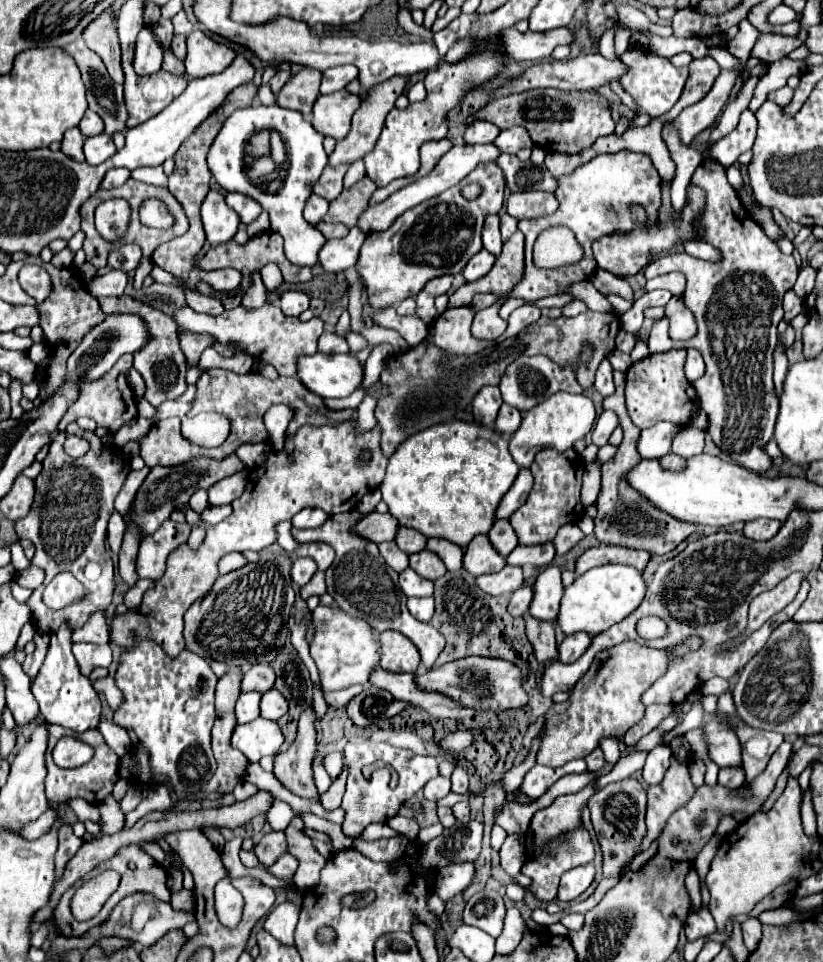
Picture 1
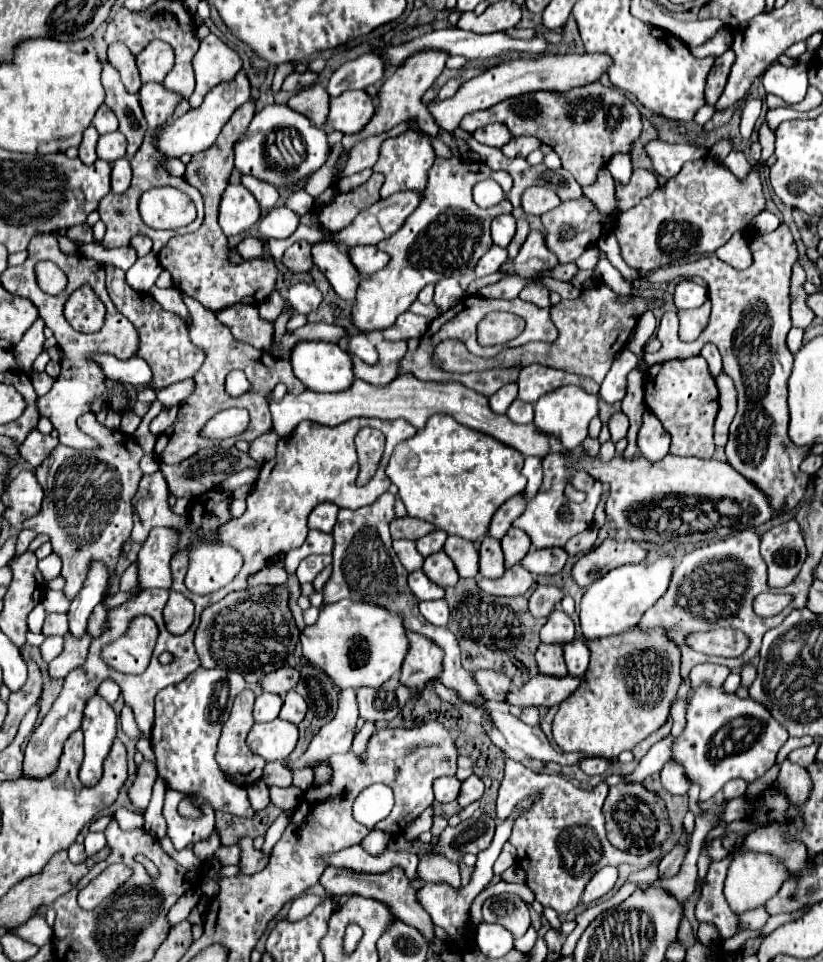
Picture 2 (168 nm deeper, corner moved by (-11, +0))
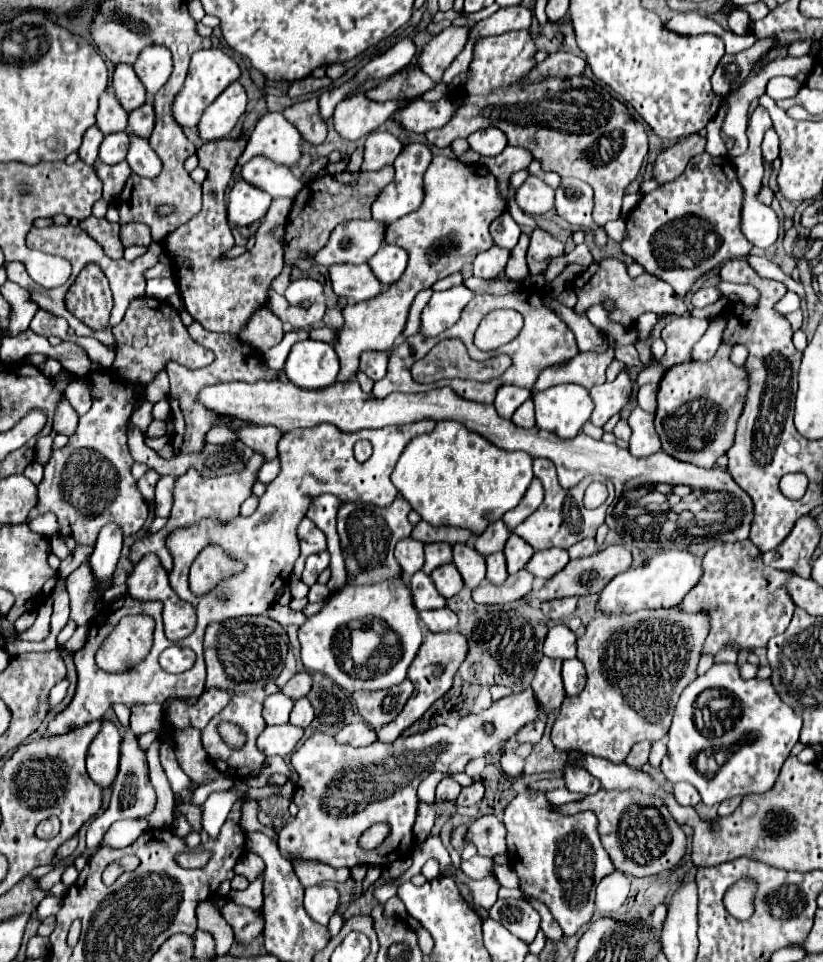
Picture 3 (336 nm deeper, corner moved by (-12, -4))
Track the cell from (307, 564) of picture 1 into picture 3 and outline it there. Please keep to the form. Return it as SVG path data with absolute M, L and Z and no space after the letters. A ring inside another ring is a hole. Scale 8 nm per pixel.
M326 550L320 552L320 554L308 556L308 558L306 558L304 572L302 572L302 582L304 582L306 586L312 586L312 584L318 580L320 572L328 568L328 564L330 564L330 554L328 554Z

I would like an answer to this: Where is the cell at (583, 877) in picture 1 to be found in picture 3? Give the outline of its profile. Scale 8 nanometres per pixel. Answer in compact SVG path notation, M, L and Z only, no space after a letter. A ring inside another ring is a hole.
M612 872L596 886L596 910L608 914L618 910L630 892L630 878L622 872Z

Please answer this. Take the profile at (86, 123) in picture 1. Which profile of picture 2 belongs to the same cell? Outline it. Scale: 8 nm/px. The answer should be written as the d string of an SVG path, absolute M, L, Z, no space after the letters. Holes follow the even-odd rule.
M103 104L103 106L97 110L95 118L93 118L93 126L97 128L99 134L115 132L115 130L117 130L117 118L115 118L115 114L111 114L111 110Z

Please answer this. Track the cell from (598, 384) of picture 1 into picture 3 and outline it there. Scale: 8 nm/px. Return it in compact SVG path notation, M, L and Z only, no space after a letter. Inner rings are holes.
M622 370L614 382L604 382L590 390L590 396L596 404L590 422L594 426L604 426L614 414L618 414L630 400L634 388L634 380L628 370Z

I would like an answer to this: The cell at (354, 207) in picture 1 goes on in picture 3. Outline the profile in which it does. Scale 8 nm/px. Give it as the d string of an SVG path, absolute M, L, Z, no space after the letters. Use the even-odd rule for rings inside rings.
M386 166L378 172L338 172L338 174L324 174L310 182L306 182L304 190L294 198L292 210L288 214L288 222L284 228L284 270L272 280L272 288L278 294L290 284L290 272L294 266L300 270L308 270L314 264L314 256L318 250L324 248L332 230L348 220L368 220L370 206L378 198L380 190L388 186L394 178L394 168Z

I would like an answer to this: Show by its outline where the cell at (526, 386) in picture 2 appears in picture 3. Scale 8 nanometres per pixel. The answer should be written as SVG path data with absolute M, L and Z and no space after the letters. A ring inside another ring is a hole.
M606 350L602 354L596 352L580 352L578 356L574 356L572 360L560 364L560 366L550 366L546 370L542 370L542 374L538 376L538 382L534 384L534 392L536 390L546 390L550 386L556 384L580 384L584 388L592 388L596 384L606 382L606 366L614 360L614 350Z

